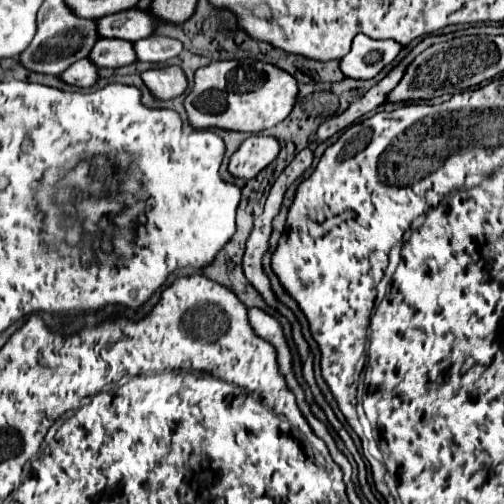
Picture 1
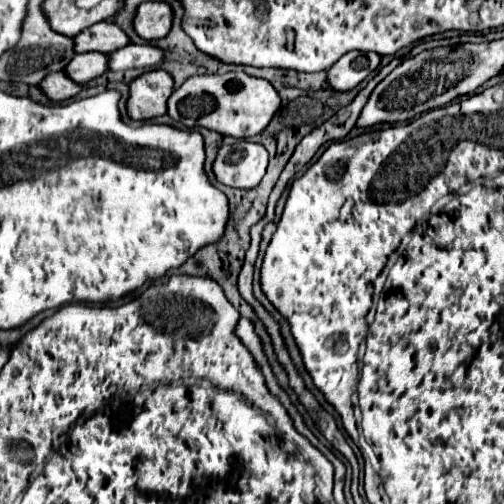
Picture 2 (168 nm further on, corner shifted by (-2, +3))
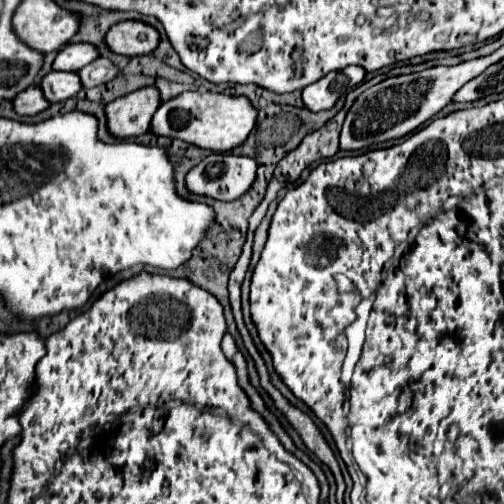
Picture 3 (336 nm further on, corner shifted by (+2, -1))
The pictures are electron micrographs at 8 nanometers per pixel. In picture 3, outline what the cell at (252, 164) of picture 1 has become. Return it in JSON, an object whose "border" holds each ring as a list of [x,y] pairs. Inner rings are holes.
{"border":[[[210,154],[186,174],[186,188],[196,196],[238,200],[256,180],[256,162],[246,156]]]}

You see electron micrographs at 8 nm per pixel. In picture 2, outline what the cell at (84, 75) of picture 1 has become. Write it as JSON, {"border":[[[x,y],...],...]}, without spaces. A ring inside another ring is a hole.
{"border":[[[54,72],[54,74],[48,74],[42,82],[40,82],[40,88],[56,102],[60,100],[66,100],[66,98],[72,98],[76,96],[82,86],[78,82],[72,82],[72,78],[66,78],[66,72]]]}

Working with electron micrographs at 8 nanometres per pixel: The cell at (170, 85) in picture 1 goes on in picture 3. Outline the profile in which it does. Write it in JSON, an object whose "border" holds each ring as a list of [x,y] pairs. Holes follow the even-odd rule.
{"border":[[[152,86],[116,98],[104,110],[108,120],[108,132],[118,140],[146,134],[158,106],[160,96],[158,90]]]}

